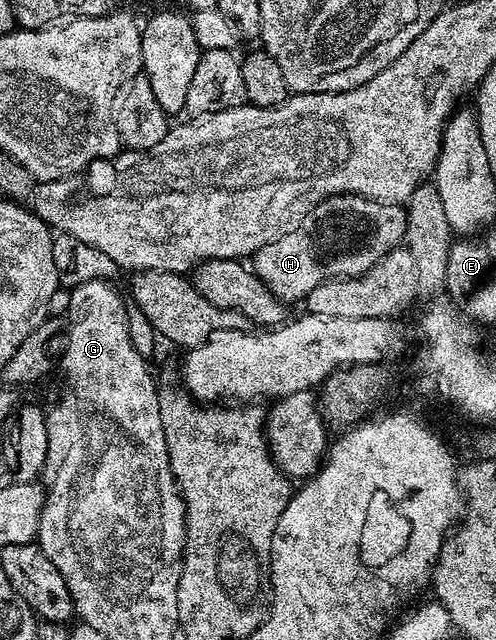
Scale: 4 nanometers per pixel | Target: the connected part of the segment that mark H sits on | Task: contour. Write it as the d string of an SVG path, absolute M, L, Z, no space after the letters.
M333 194L313 206L301 222L286 234L280 235L274 242L269 242L252 256L252 269L264 285L274 293L281 302L301 303L320 284L331 278L359 278L390 250L399 249L406 237L406 211L393 202L376 202L359 194Z

